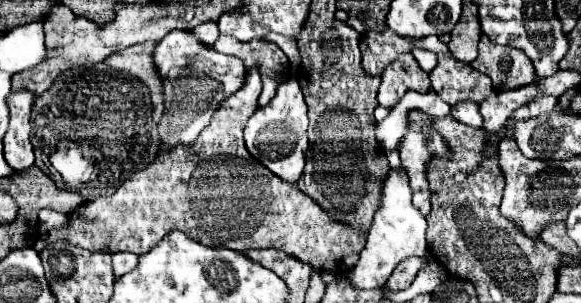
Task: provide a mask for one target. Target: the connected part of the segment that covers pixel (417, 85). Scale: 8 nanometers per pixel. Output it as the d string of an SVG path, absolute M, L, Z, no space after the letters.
M412 53L400 55L392 65L386 67L382 73L382 85L378 91L378 103L392 111L400 99L406 95L406 91L418 91L428 93L430 77L426 71L420 69L418 61L412 57Z

